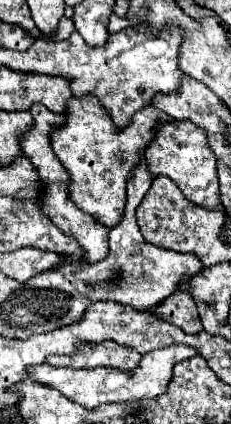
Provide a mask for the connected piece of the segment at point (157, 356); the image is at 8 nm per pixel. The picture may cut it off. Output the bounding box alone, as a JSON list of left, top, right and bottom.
[29,344,199,408]

